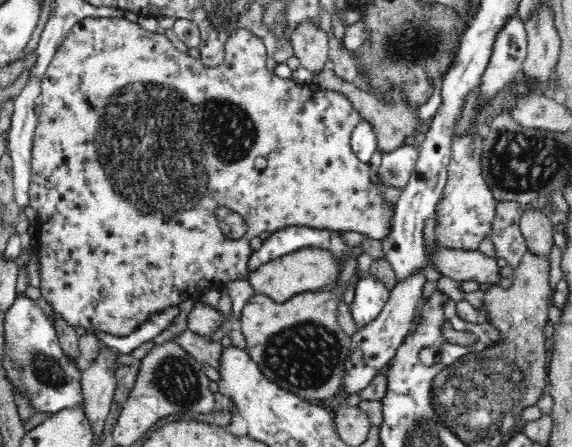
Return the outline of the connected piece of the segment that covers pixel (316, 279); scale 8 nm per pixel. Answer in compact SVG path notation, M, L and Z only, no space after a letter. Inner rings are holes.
M303 248L250 270L246 281L253 287L255 294L268 296L273 302L281 304L302 292L315 292L332 287L342 268L343 266L338 266L326 250Z

